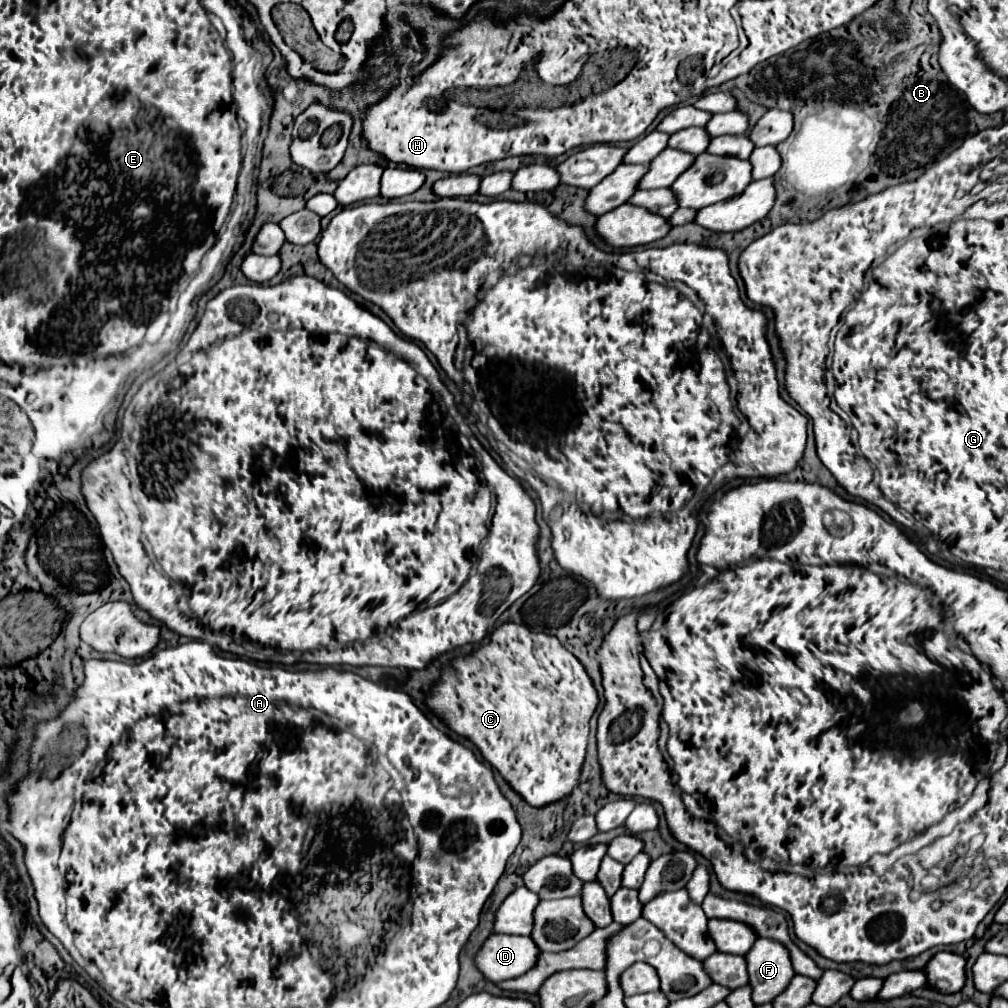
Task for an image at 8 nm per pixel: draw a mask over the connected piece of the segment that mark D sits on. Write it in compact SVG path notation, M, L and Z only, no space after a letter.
M490 934L476 952L474 964L486 980L502 982L528 972L536 964L538 954L540 950L530 936Z

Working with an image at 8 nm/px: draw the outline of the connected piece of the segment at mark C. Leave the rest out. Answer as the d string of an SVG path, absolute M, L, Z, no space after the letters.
M504 624L490 634L490 644L482 646L472 656L456 658L444 668L440 682L428 693L426 704L456 734L472 736L470 740L482 756L500 770L528 804L536 798L556 802L578 786L590 732L588 722L598 706L598 696L584 666L560 646L558 638L534 634L520 624Z

